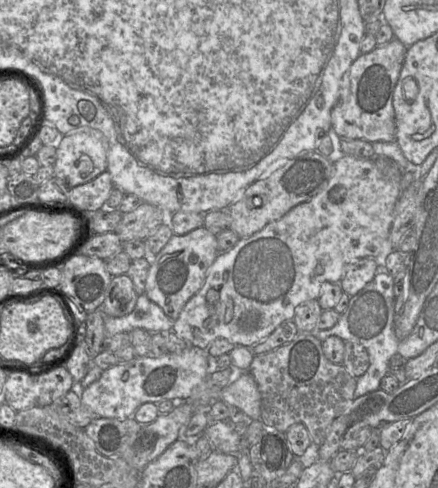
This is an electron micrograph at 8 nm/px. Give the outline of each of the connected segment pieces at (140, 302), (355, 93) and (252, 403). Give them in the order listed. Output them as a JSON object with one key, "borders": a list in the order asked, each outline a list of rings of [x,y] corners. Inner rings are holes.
{"borders":[[[[146,294],[138,295],[136,305],[131,313],[121,317],[104,315],[106,336],[121,332],[131,332],[142,328],[150,333],[168,332],[172,330],[173,322],[163,309],[151,301]]],[[[394,37],[371,52],[360,54],[343,80],[341,95],[331,111],[331,127],[342,139],[388,142],[396,139],[394,88],[400,76],[408,46]]],[[[250,372],[241,374],[220,393],[221,401],[242,410],[250,419],[261,419],[261,395]]]]}

